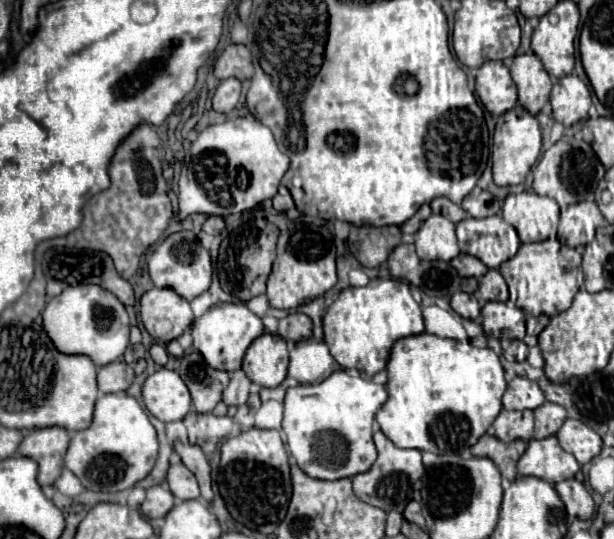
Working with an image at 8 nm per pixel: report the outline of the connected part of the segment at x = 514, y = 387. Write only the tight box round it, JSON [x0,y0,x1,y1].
[502,376,546,410]

